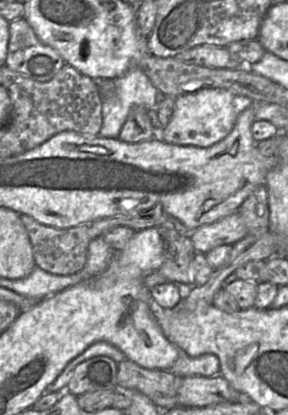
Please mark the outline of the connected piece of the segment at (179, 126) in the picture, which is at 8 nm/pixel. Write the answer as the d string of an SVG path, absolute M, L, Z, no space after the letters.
M201 88L175 98L169 124L158 132L164 142L174 145L210 147L224 139L233 129L239 111L239 100L222 88Z

